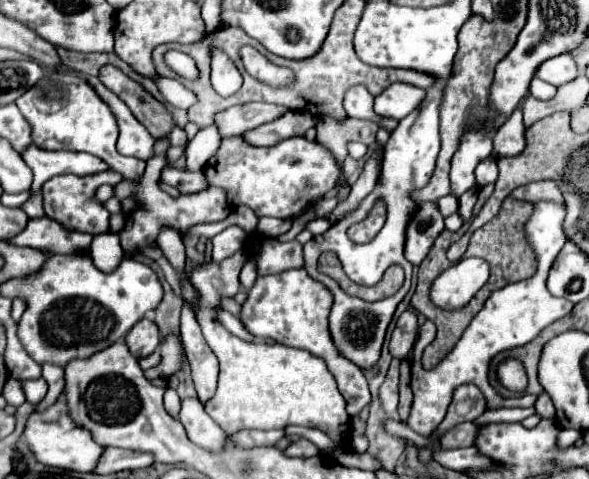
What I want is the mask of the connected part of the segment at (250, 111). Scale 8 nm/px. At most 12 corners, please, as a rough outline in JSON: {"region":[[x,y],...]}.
{"region":[[245,103],[217,115],[223,137],[275,121],[289,109],[273,103]]}

